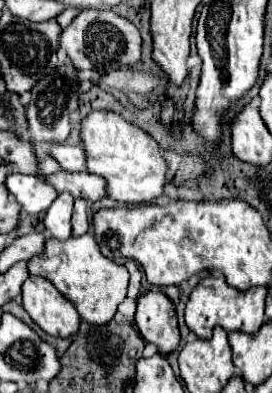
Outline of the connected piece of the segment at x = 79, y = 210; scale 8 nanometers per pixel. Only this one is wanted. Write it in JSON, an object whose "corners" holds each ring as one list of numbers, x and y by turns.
{"corners":[[74,201,74,215,72,215,72,237,80,237,88,231,88,215,86,215,86,201]]}

